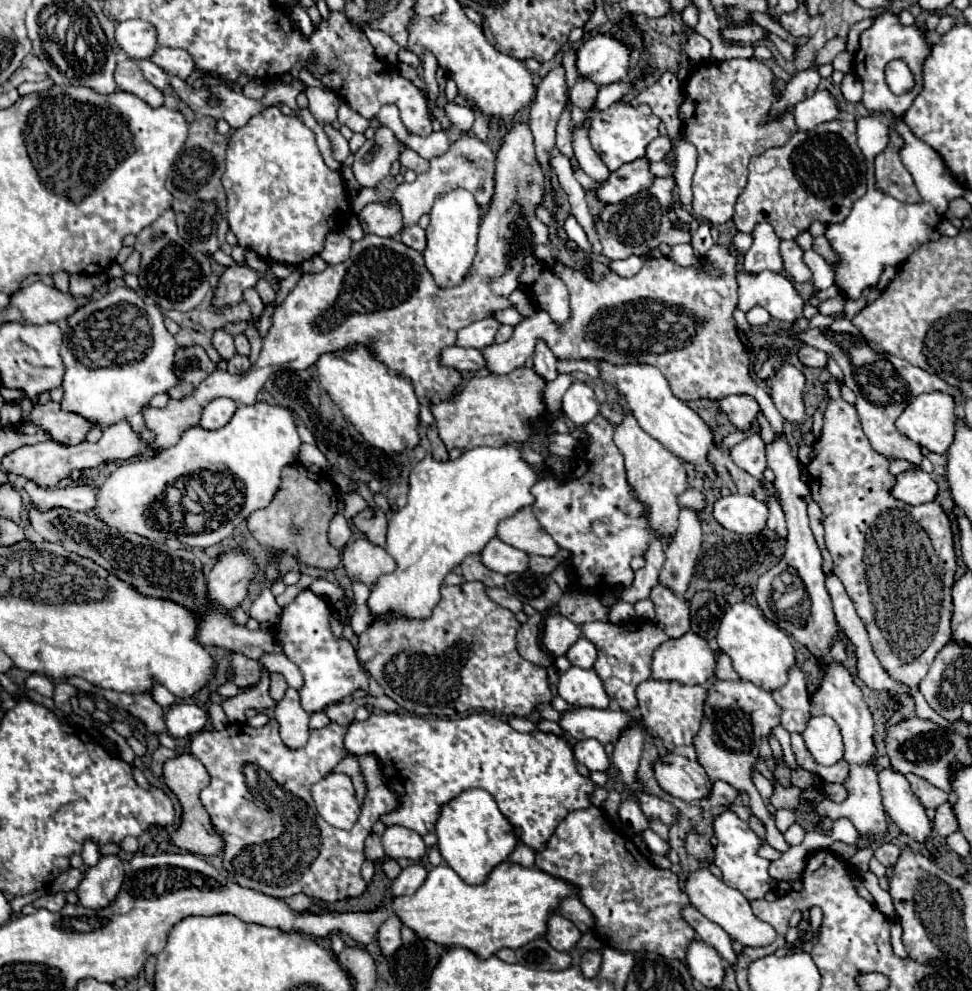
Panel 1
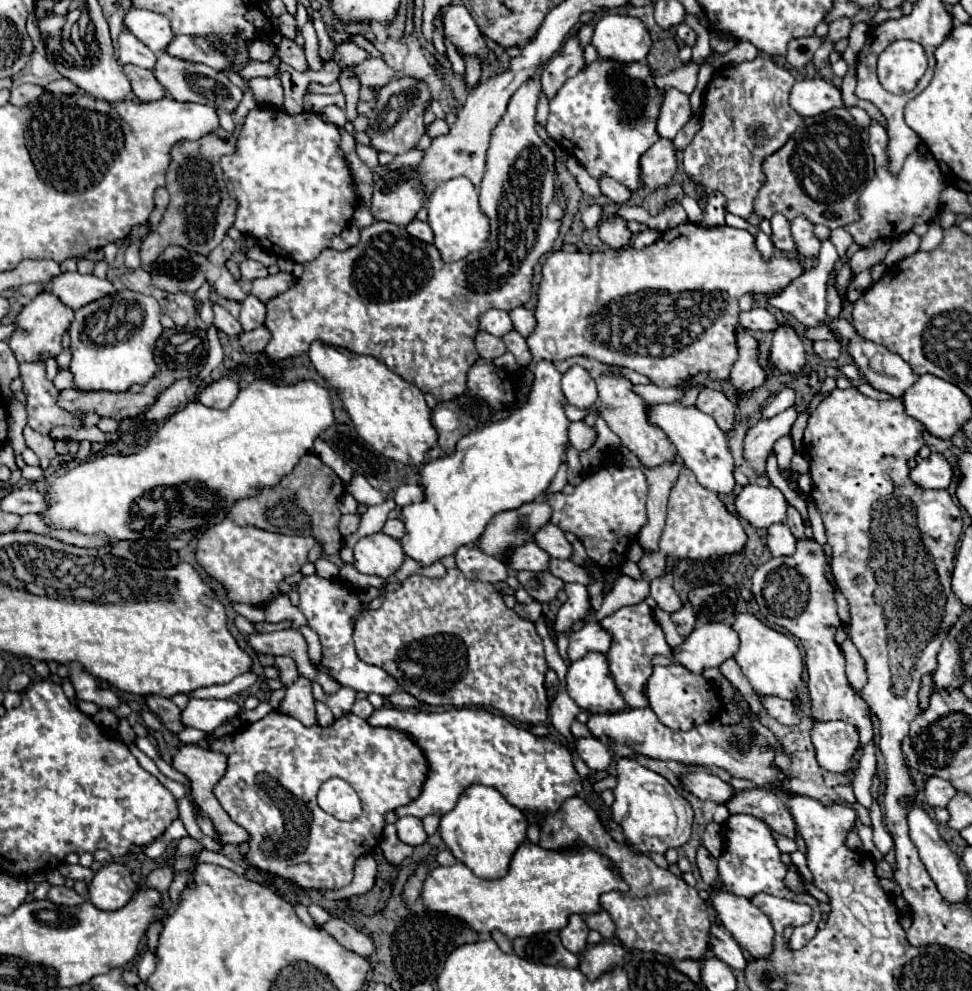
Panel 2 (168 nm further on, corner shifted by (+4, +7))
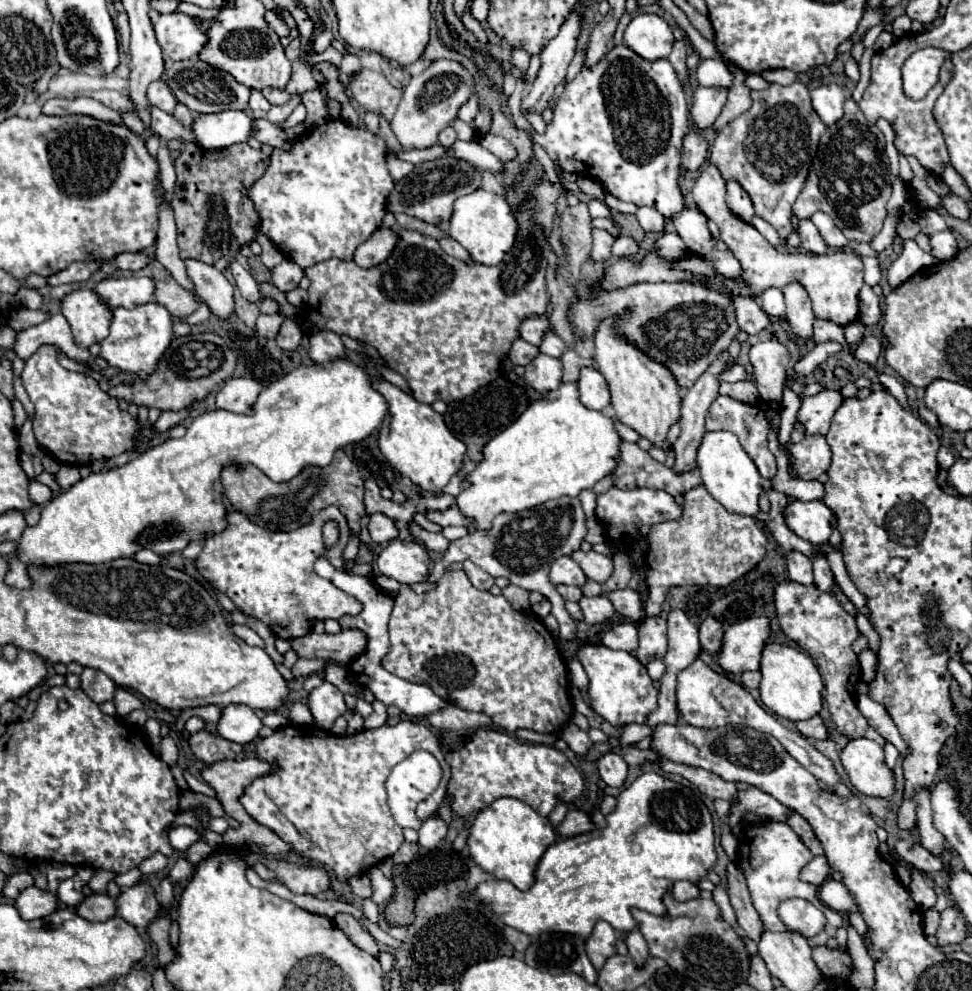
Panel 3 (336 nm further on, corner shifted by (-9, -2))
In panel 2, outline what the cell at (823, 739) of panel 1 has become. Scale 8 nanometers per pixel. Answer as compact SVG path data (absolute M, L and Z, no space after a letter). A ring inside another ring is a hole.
M818 721L812 729L812 743L818 765L832 773L846 775L854 767L854 753L860 745L856 727L844 721Z

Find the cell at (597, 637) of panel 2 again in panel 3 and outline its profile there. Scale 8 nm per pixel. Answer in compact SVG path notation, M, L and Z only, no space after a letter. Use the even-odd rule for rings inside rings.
M623 622L613 626L609 632L603 634L601 644L611 648L611 650L625 650L625 652L633 652L637 648L637 626L631 622Z

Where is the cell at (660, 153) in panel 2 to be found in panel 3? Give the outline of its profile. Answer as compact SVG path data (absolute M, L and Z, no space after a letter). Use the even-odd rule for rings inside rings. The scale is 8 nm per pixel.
M689 130L681 148L681 172L699 170L699 166L707 160L707 154L709 150L707 150L705 140L697 132Z

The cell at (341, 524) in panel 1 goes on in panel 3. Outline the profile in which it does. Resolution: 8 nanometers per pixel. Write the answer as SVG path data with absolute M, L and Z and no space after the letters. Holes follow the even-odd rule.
M373 514L369 518L367 528L369 528L369 534L371 534L375 544L383 544L383 542L389 542L389 540L397 538L397 528L395 528L393 520L383 516L383 514Z

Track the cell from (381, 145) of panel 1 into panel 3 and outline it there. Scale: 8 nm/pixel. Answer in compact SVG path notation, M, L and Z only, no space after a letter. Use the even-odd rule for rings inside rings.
M437 60L421 74L413 76L411 82L403 88L403 98L395 116L391 118L391 130L403 148L431 148L437 144L439 132L453 122L457 110L467 102L471 94L473 80L469 72L459 62Z

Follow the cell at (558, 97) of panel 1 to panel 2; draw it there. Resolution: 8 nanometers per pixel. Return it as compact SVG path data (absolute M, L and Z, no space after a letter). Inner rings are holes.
M574 33L568 37L562 49L546 63L540 77L542 93L548 95L548 99L552 99L552 95L556 95L556 87L560 87L564 79L576 75L576 71L580 71L584 65L584 49L580 47L580 41Z

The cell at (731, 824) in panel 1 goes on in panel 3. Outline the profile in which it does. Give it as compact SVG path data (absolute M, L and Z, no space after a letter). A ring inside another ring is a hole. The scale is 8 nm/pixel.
M761 822L747 832L743 832L743 840L739 842L739 868L745 874L753 906L757 908L757 914L761 916L765 930L781 932L785 930L785 924L777 916L777 906L787 898L805 898L811 904L815 904L823 914L827 916L827 926L821 934L809 938L809 946L821 946L831 936L835 936L837 928L843 926L843 916L831 908L827 908L819 896L817 888L813 884L799 880L799 870L813 858L813 854L807 850L807 846L801 842L801 838L785 824L785 822Z

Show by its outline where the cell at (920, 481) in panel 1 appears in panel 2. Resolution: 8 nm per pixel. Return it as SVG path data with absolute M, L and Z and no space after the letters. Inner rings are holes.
M932 453L928 459L920 461L912 471L910 479L928 489L946 489L952 483L954 467L942 453Z

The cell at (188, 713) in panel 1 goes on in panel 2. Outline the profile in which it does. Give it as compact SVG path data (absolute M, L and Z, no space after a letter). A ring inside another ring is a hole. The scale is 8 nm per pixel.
M190 699L182 711L182 723L206 733L236 719L240 707L232 699Z

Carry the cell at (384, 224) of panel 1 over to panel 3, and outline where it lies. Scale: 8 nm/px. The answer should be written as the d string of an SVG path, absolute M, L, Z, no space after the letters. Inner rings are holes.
M437 158L433 162L417 164L411 174L401 178L393 192L389 194L387 210L391 212L403 212L407 216L413 216L417 220L423 220L427 224L439 224L443 220L449 220L453 214L453 202L455 198L469 194L481 186L481 176L463 160L457 158Z

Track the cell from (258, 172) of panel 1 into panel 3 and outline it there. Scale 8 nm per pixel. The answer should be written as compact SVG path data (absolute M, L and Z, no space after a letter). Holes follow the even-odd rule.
M339 118L327 120L321 126L311 126L289 150L273 148L263 176L247 188L247 196L261 216L259 232L273 240L275 246L303 270L329 258L353 260L353 250L379 228L385 216L387 196L393 190L393 178L389 176L385 156L387 146L383 138L365 128L351 128Z

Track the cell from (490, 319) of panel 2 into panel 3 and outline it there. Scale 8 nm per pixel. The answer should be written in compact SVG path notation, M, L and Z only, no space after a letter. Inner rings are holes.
M527 318L519 324L519 338L527 340L533 346L541 344L541 336L545 330L549 330L549 320L547 318Z

